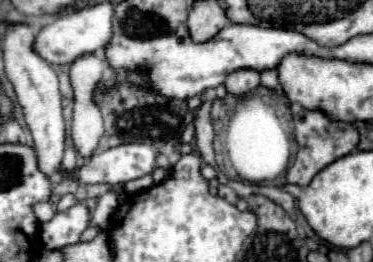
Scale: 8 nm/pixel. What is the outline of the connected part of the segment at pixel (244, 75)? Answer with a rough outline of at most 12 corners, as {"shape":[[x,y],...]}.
{"shape":[[235,70],[225,84],[229,94],[243,96],[259,86],[259,72]]}

